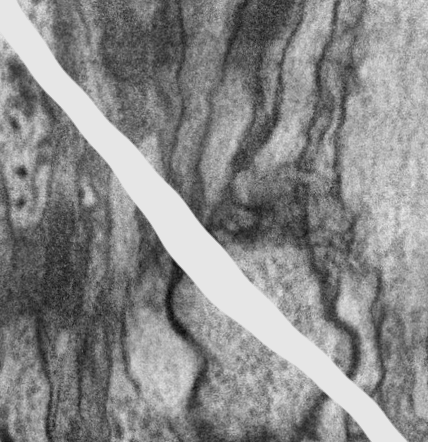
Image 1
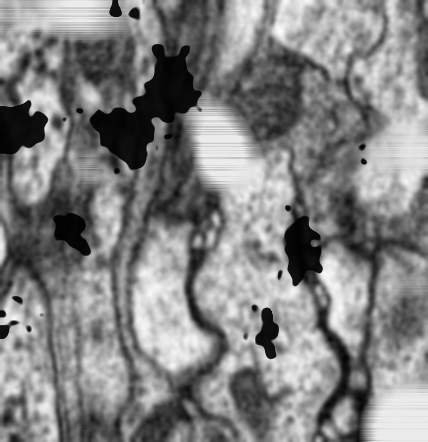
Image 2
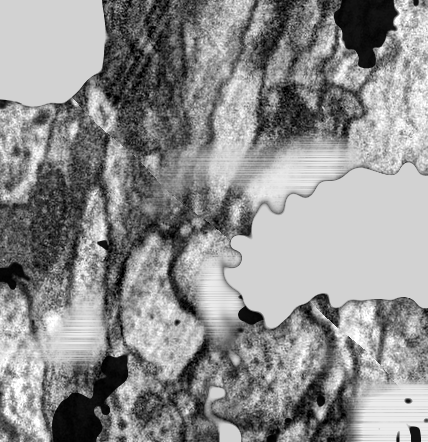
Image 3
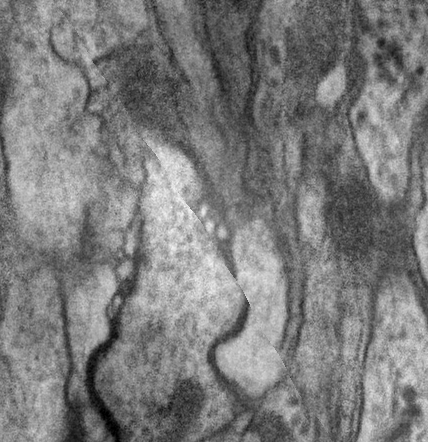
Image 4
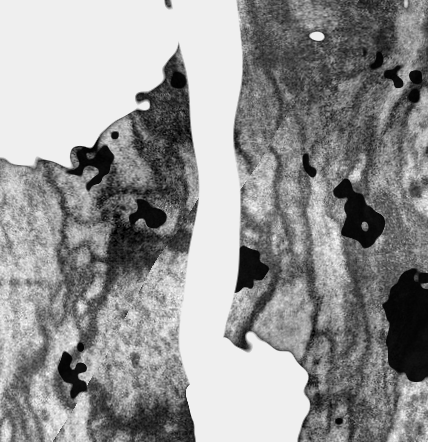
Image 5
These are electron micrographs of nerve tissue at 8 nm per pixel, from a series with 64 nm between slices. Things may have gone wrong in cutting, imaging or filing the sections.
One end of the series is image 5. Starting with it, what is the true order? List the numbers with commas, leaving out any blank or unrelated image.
5, 1, 3, 4, 2

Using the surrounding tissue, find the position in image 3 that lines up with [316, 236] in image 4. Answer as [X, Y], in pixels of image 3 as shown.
[89, 231]

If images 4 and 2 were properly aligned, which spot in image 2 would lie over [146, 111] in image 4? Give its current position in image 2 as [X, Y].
[273, 121]

